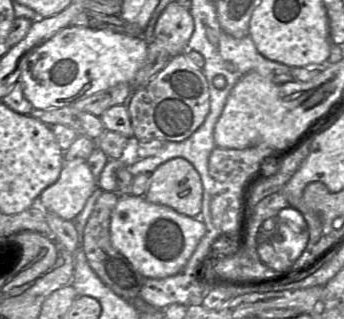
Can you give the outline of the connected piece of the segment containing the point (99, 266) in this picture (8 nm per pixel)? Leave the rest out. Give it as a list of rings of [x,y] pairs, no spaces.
[[[104,191],[94,205],[94,209],[85,225],[83,232],[82,247],[86,254],[89,265],[98,277],[114,293],[126,300],[133,300],[139,297],[139,292],[145,281],[142,276],[130,263],[130,261],[119,253],[111,243],[110,220],[111,214],[119,199],[117,192]]]

